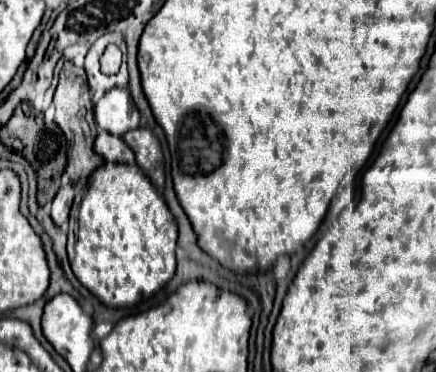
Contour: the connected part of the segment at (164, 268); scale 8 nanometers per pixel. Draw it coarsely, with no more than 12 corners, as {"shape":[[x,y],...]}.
{"shape":[[134,164],[88,180],[74,276],[132,308],[176,272],[176,222]]}

